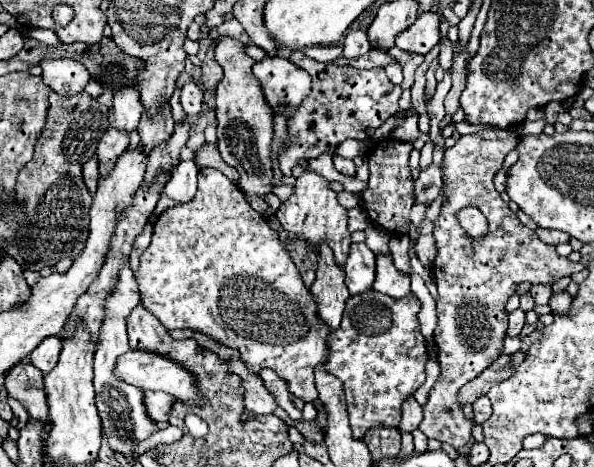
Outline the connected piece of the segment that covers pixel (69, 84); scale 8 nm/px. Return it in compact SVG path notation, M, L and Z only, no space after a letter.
M53 58L53 62L41 60L41 68L43 68L41 74L43 82L61 96L71 96L81 92L91 78L85 66L81 66L81 62L73 58Z

